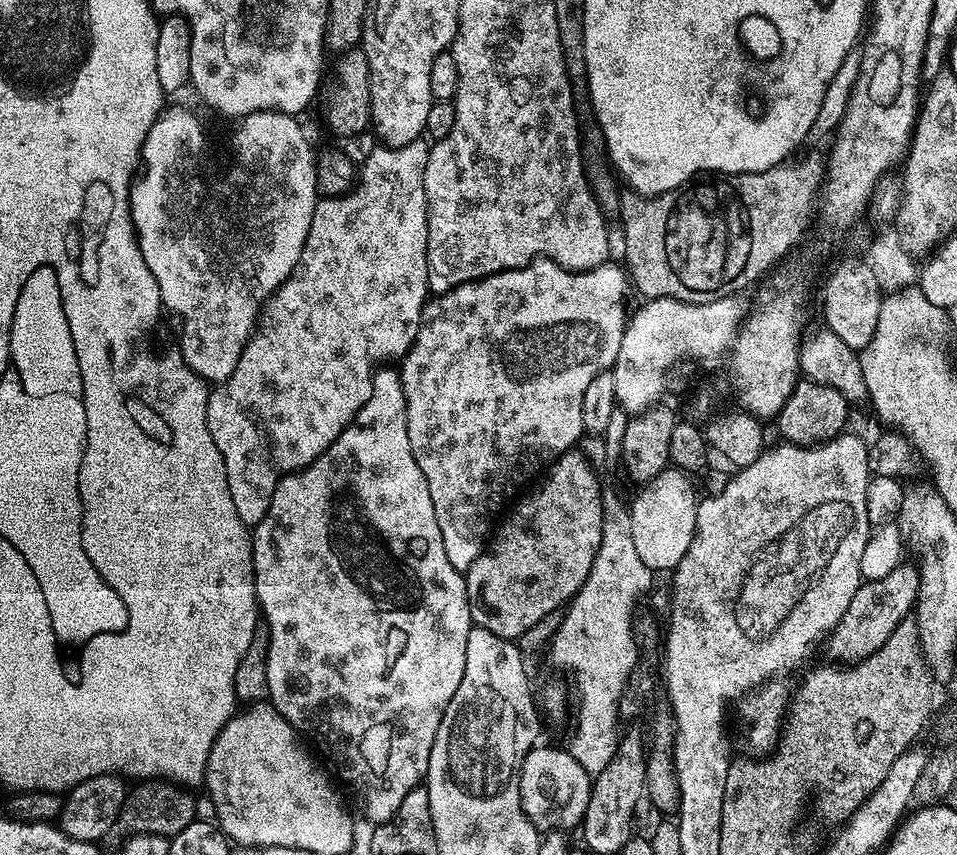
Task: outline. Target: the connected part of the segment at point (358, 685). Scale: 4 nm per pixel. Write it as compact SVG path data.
M377 367L372 375L372 393L370 398L352 419L351 424L334 443L326 449L321 456L312 464L308 464L299 472L289 472L279 482L274 490L274 498L270 502L270 510L266 510L266 518L258 522L251 529L252 533L252 561L254 562L254 582L256 583L256 602L262 613L263 623L268 629L268 657L266 658L266 678L268 679L268 694L271 704L279 710L286 719L290 721L297 732L303 734L313 745L317 744L330 759L336 763L342 779L348 783L350 791L356 795L360 803L360 812L366 819L372 820L373 825L384 824L402 806L402 798L410 794L410 790L421 787L422 781L428 774L428 763L430 762L430 750L434 746L434 738L438 734L438 726L446 714L446 706L450 706L450 698L454 698L454 690L458 690L458 682L462 682L462 674L466 670L466 642L470 638L470 630L473 628L472 615L470 614L470 602L468 591L464 581L465 573L459 572L454 566L450 566L450 558L446 558L446 546L442 546L442 530L438 526L438 514L434 514L434 498L430 498L430 486L426 486L426 474L418 462L414 462L414 450L410 450L410 434L406 426L406 394L402 390L400 373L395 367Z

